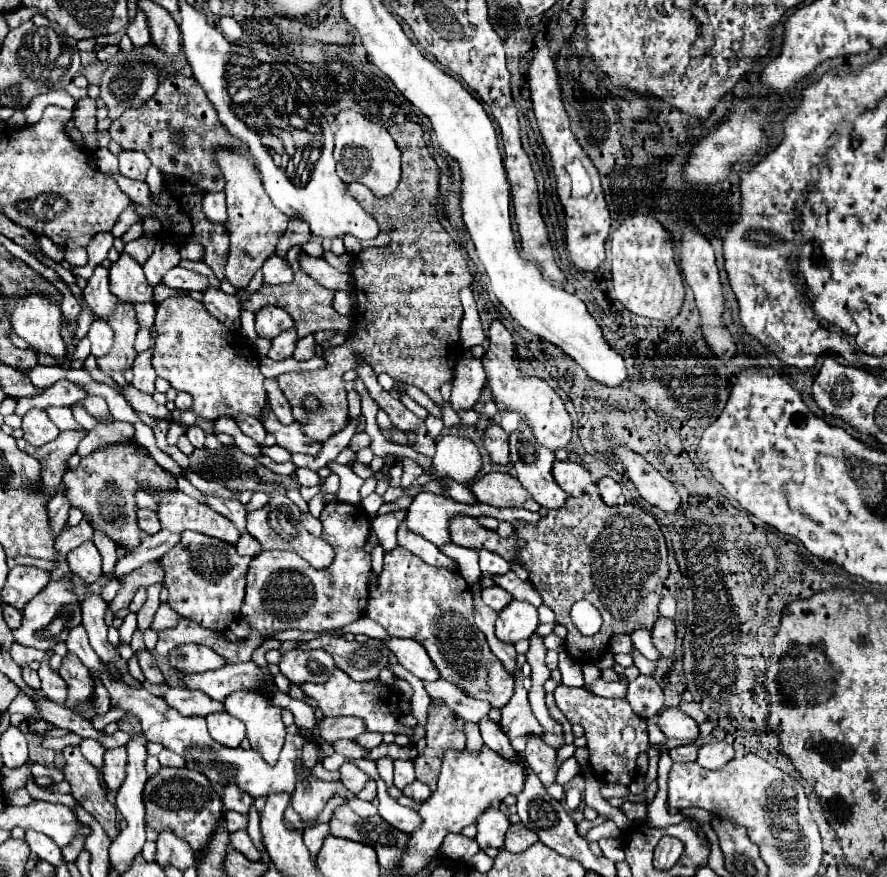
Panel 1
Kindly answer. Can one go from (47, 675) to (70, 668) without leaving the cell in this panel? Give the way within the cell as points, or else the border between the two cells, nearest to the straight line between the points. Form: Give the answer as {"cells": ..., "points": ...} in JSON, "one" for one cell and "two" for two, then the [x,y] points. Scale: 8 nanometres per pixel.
{"cells":"two","points":[[58,671],[59,675],[61,675],[61,677],[65,680],[65,683],[67,684],[67,698],[65,699],[64,706]]}

